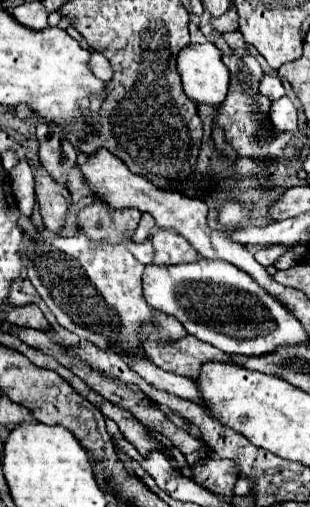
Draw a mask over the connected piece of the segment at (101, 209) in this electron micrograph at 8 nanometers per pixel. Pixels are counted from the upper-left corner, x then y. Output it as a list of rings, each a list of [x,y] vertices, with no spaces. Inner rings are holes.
[[[102,200],[86,206],[78,214],[78,226],[92,236],[92,240],[108,240],[112,244],[118,244],[120,234],[128,232],[130,238],[138,226],[140,212],[136,208],[124,208],[124,210],[112,210]]]

